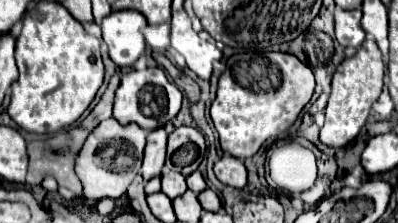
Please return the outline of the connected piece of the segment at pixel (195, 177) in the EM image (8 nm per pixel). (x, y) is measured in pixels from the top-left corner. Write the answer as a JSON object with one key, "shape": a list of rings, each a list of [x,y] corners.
{"shape":[[[194,171],[192,175],[188,175],[186,181],[188,181],[188,189],[192,189],[194,193],[200,193],[200,191],[206,189],[206,181],[204,181],[204,177],[202,177],[200,171]]]}

